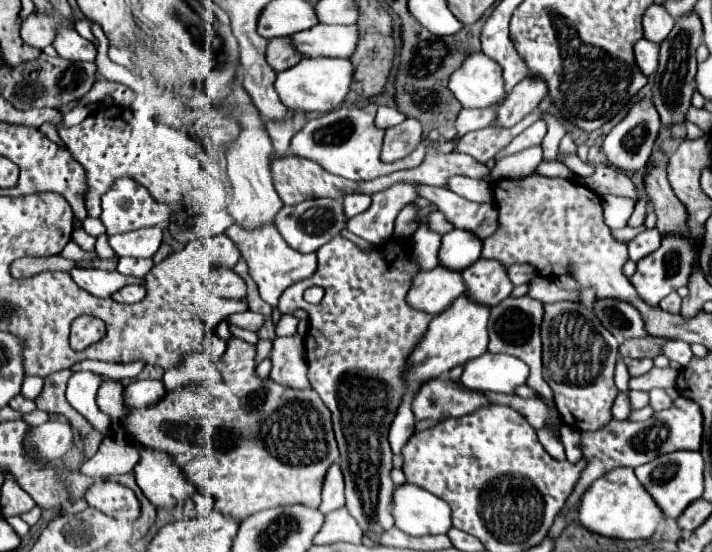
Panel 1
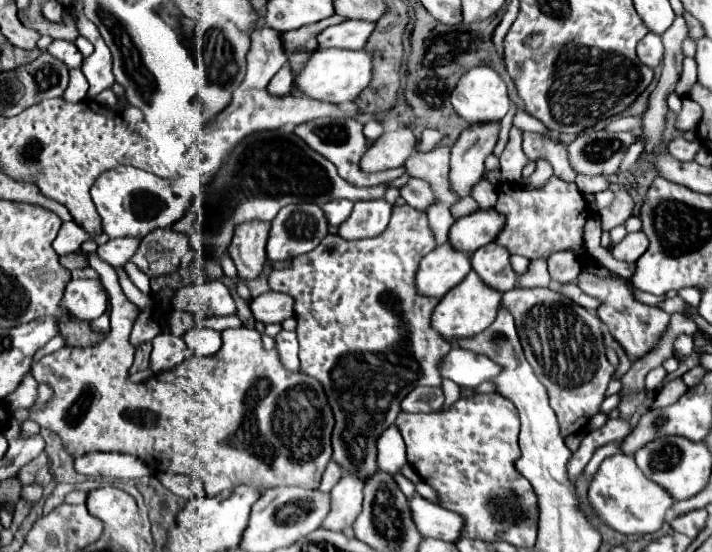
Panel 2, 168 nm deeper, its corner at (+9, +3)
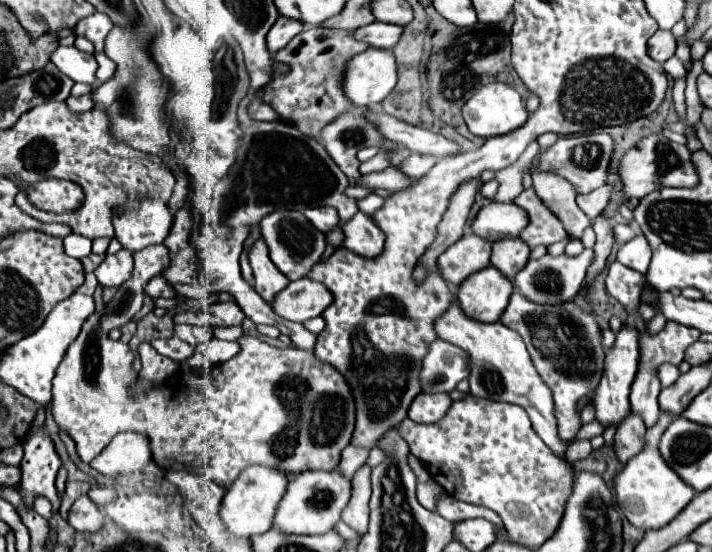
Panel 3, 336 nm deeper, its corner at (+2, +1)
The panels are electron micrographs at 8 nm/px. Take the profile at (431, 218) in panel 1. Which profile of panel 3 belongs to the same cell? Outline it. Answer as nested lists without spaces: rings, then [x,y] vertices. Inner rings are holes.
[[[533,141],[526,148],[515,164],[495,172],[495,178],[499,180],[499,190],[493,198],[487,198],[489,202],[513,202],[523,192],[523,176],[528,166],[531,166],[533,158],[540,152],[537,141]]]

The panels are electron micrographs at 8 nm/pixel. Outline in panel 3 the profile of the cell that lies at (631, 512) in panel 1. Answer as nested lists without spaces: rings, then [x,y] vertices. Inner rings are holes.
[[[661,412],[657,424],[653,428],[649,428],[649,438],[653,438],[649,442],[649,446],[633,456],[633,460],[629,460],[629,464],[625,464],[613,478],[613,488],[615,488],[615,496],[617,496],[617,506],[625,512],[625,518],[641,528],[641,530],[659,530],[663,526],[667,526],[693,498],[693,488],[687,486],[661,458],[659,450],[657,450],[657,440],[661,438],[661,434],[665,432],[667,424],[673,420],[675,416],[669,416],[665,412]]]

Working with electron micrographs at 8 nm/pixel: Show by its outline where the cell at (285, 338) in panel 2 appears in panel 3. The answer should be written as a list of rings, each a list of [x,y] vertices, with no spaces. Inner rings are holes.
[[[279,318],[277,322],[277,328],[281,330],[281,334],[287,334],[293,342],[293,346],[301,348],[301,350],[307,350],[307,352],[313,352],[313,346],[315,346],[315,334],[311,334],[309,330],[305,330],[301,324],[297,322],[289,322],[285,318]]]

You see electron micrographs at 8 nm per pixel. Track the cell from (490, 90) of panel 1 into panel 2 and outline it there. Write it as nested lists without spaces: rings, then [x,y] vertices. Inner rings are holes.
[[[476,66],[458,80],[452,106],[472,126],[500,122],[510,110],[506,82],[490,66]]]

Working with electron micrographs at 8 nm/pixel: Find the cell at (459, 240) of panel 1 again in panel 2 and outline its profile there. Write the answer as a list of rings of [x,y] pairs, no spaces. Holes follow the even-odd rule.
[[[480,208],[474,214],[458,218],[450,228],[450,244],[458,250],[466,250],[468,254],[472,254],[498,238],[504,228],[502,220],[502,214],[498,214],[494,208]]]

